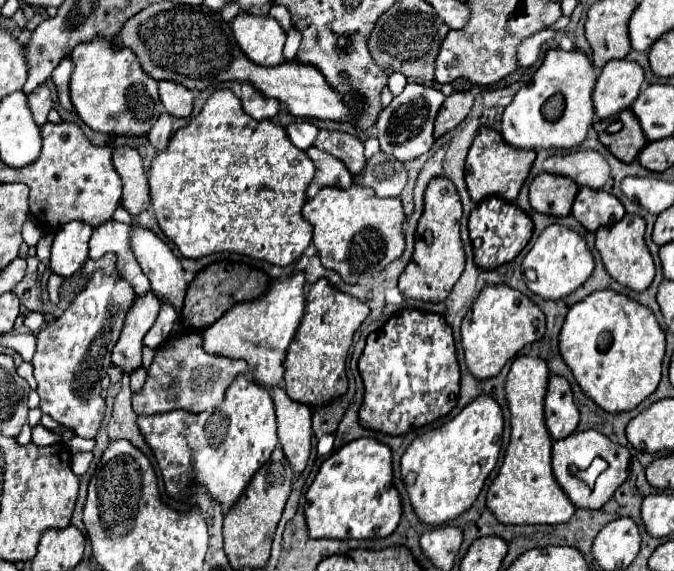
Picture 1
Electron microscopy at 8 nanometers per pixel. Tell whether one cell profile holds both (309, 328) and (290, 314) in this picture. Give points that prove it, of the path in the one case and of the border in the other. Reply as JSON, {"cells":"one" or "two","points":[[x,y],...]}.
{"cells":"two","points":[[283,380],[283,362],[286,358],[288,347],[304,316],[307,287]]}

